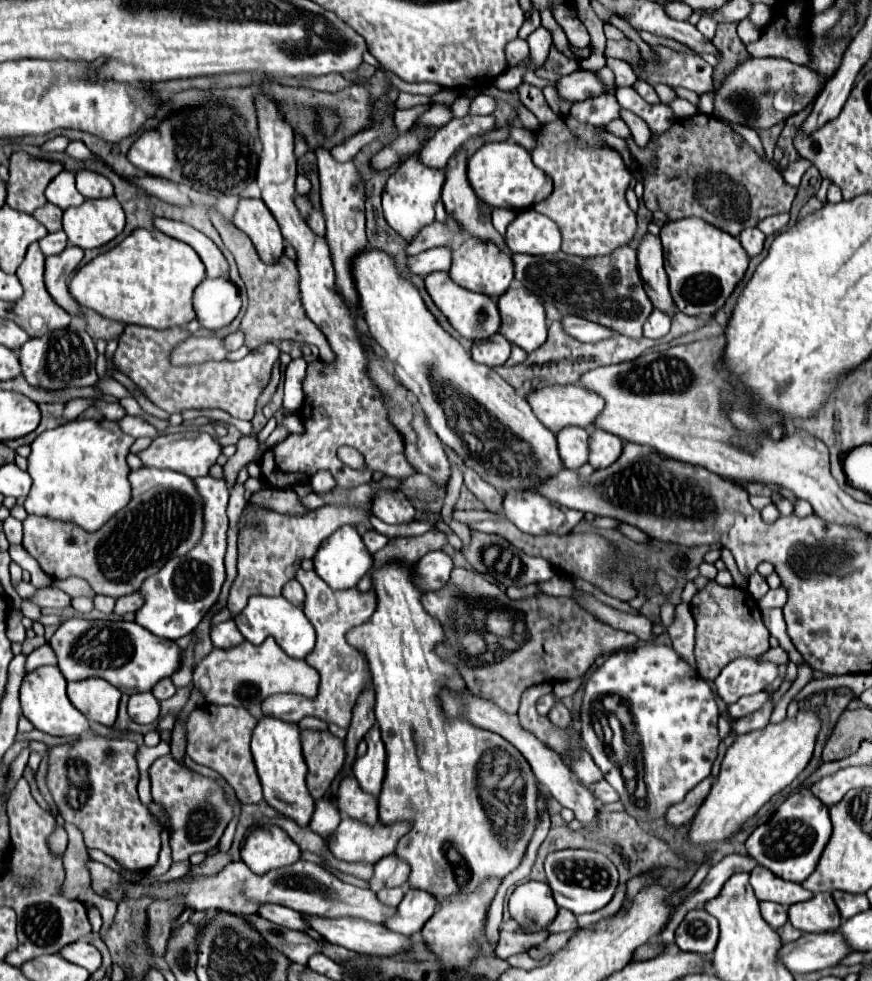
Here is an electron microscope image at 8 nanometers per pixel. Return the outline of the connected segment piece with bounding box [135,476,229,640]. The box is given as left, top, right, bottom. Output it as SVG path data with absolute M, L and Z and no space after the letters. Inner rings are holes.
M211 476L195 478L195 484L205 500L205 530L201 542L187 556L171 558L157 574L149 576L139 588L139 594L143 596L143 606L135 612L135 622L151 634L167 640L177 640L181 636L191 634L203 620L203 616L209 612L209 608L217 602L219 590L225 582L223 556L227 546L225 510L229 502L229 490L225 480L217 480Z

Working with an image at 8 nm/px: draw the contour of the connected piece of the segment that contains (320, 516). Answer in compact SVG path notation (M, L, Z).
M367 502L361 508L355 506L321 506L317 510L307 510L303 516L279 514L273 510L245 506L245 526L239 532L237 548L237 576L233 580L233 590L227 598L227 608L235 618L247 604L249 596L279 596L283 586L295 578L301 560L313 558L317 548L325 538L329 538L343 524L355 524L371 516L371 504Z

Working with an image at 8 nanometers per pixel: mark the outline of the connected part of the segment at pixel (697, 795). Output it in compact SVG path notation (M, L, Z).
M709 776L707 780L703 780L703 784L695 786L695 788L685 796L683 804L673 804L673 806L667 810L667 814L665 814L667 824L679 828L679 826L683 826L685 822L693 820L693 816L697 814L699 806L701 806L703 800L707 798L707 794L709 794L709 790L711 790L711 784L713 784L713 776Z

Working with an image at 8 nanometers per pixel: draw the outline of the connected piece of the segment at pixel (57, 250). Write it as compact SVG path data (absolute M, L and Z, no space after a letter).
M63 230L55 232L55 234L47 234L45 238L39 240L41 252L45 252L45 256L53 256L53 254L61 254L67 246L67 234Z

